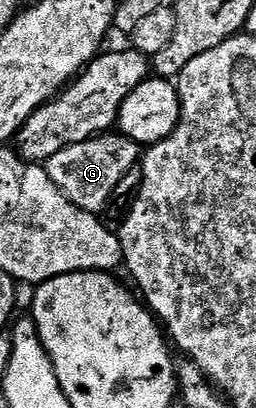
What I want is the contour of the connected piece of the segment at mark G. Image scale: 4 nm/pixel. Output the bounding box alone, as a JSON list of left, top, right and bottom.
[44,133,143,213]

